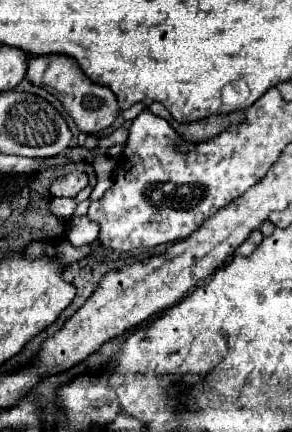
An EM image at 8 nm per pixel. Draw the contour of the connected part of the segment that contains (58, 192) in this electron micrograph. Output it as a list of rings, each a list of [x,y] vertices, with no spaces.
[[[71,172],[71,174],[67,174],[67,176],[57,178],[57,180],[51,184],[49,192],[51,192],[51,196],[73,198],[73,196],[77,196],[77,192],[79,192],[81,188],[85,188],[87,184],[89,184],[89,176],[87,176],[85,172]]]

